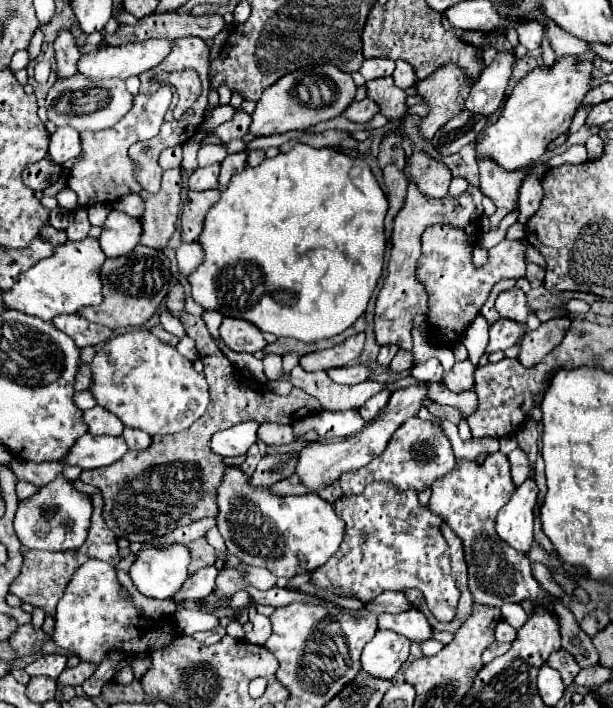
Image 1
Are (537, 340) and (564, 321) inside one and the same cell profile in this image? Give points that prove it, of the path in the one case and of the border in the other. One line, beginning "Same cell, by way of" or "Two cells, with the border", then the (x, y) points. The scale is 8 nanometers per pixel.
Same cell, by way of (549, 328)

